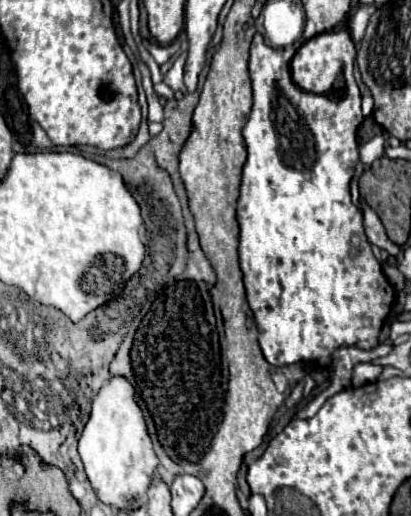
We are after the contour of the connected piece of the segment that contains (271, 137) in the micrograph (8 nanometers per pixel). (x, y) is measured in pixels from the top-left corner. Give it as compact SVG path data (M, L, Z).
M256 32L252 46L250 46L248 69L250 80L252 80L253 104L248 122L244 126L248 160L244 164L244 176L242 176L240 198L238 198L237 203L237 219L240 228L238 253L240 266L242 266L243 282L246 294L248 294L248 304L254 312L254 318L256 318L258 342L260 342L260 348L262 348L266 360L274 366L288 366L294 362L312 362L316 366L328 366L332 360L332 352L340 346L356 346L356 348L364 348L364 350L372 350L374 346L378 346L378 334L380 334L384 318L388 316L391 310L390 306L395 299L395 290L392 288L392 284L388 282L388 278L384 276L380 262L372 254L372 248L370 248L366 234L364 234L362 214L358 212L356 204L352 204L352 200L350 200L350 180L354 176L356 162L360 160L358 142L356 142L356 128L364 120L360 104L358 104L358 92L350 98L346 96L346 98L338 100L338 98L332 98L328 94L310 94L310 92L300 90L294 84L292 74L290 74L290 60L292 60L294 52L298 50L298 42L300 40L296 40L294 46L290 46L290 48L270 48L264 44L262 34Z

